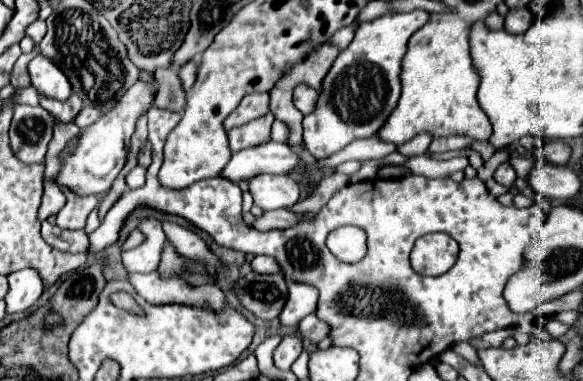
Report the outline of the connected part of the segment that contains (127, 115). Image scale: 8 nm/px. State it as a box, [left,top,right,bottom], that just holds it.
[55,82,155,196]

